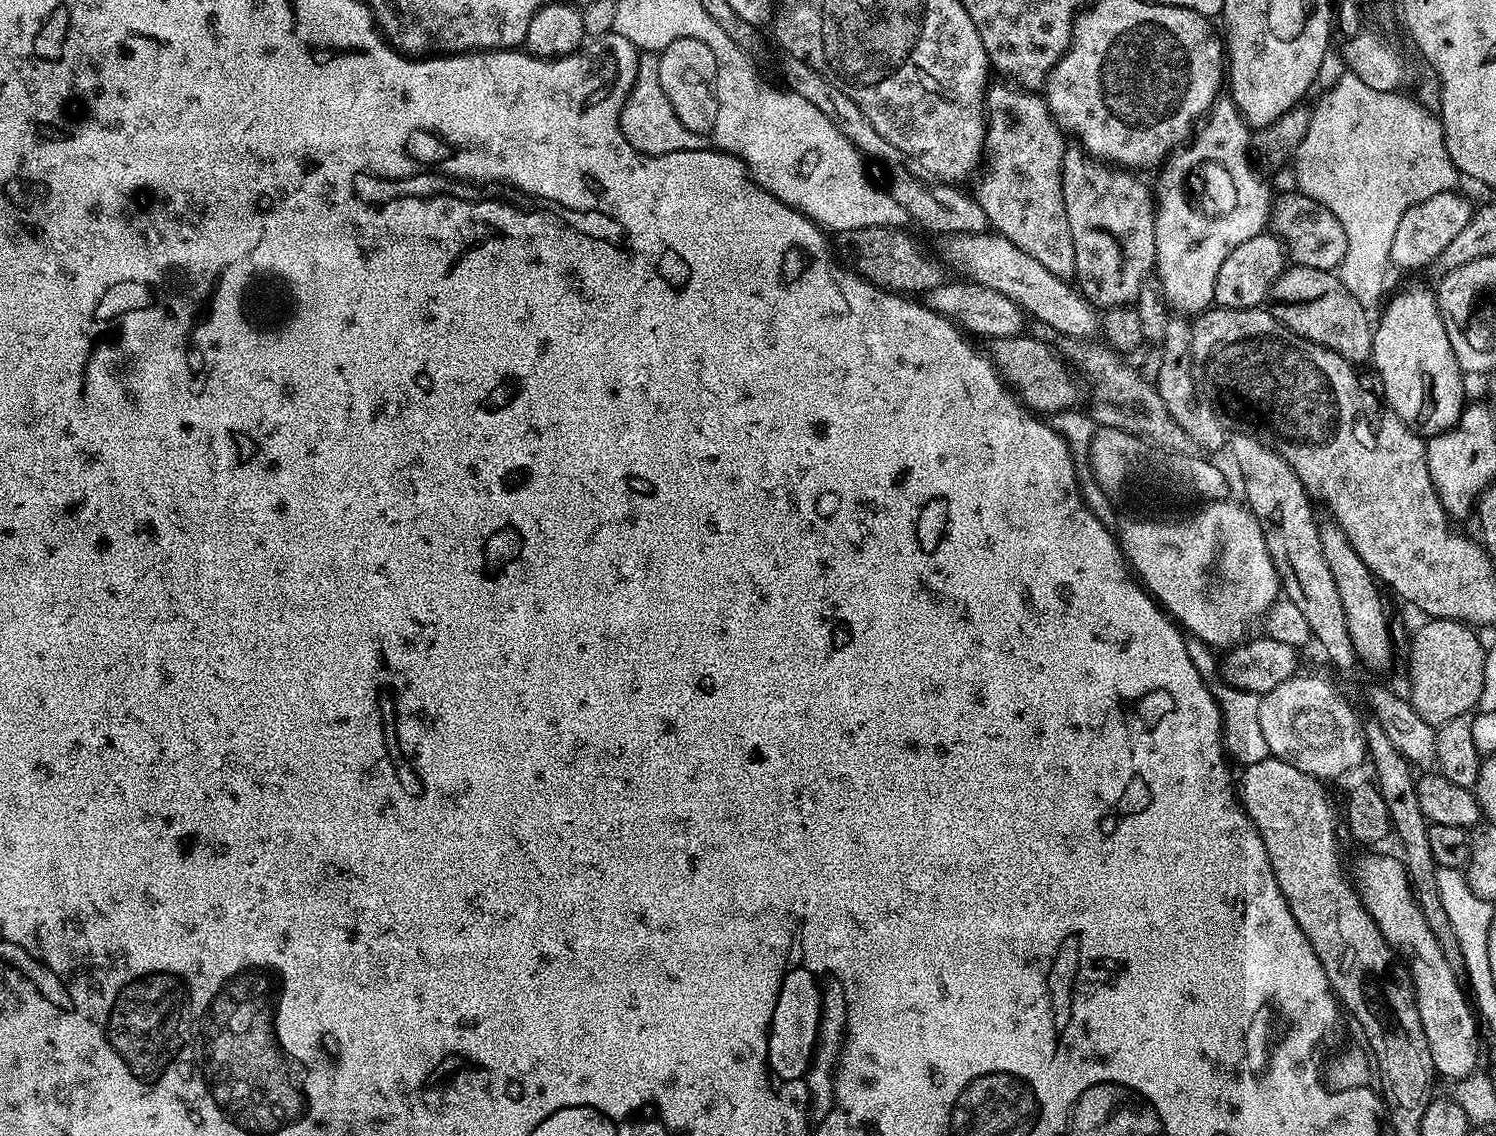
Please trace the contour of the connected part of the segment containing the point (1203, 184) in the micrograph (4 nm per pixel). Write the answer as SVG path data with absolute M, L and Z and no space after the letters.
M1230 98L1217 99L1212 105L1211 112L1204 117L1202 123L1195 129L1194 135L1183 146L1175 149L1172 155L1164 161L1159 169L1160 181L1154 184L1154 203L1156 206L1156 221L1154 222L1154 250L1156 251L1156 266L1154 269L1155 279L1160 279L1160 288L1164 291L1164 300L1180 314L1199 314L1208 311L1214 304L1214 282L1218 278L1218 269L1222 262L1230 255L1230 250L1242 246L1242 242L1250 242L1250 238L1261 235L1269 227L1274 203L1274 191L1256 173L1252 165L1253 157L1250 155L1250 129L1240 111L1236 109L1236 103Z

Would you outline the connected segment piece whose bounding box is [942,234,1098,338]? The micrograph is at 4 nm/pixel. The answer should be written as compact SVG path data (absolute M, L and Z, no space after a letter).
M950 236L943 243L942 260L951 271L953 268L973 284L990 286L990 290L1006 294L1006 298L1010 298L1019 308L1024 309L1031 319L1033 316L1034 319L1041 320L1046 327L1060 332L1061 337L1092 338L1097 335L1097 309L1089 304L1071 283L1050 274L1046 266L1039 264L1038 258L1030 258L1030 254L1018 250L1018 246L1014 246L1014 242L1010 242L1005 236Z

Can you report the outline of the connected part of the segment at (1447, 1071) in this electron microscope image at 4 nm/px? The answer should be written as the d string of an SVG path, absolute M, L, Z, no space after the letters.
M1392 856L1362 857L1356 864L1354 887L1360 894L1360 901L1376 920L1378 930L1382 930L1382 938L1386 938L1388 946L1402 957L1412 974L1418 1018L1422 1018L1422 1030L1426 1030L1426 1042L1430 1042L1430 1058L1436 1067L1437 1077L1445 1076L1449 1082L1455 1082L1471 1076L1477 1071L1479 1064L1476 1063L1480 1060L1478 1016L1462 987L1457 969L1442 954L1442 946L1426 922L1412 884L1408 881L1403 859L1396 857L1395 860Z

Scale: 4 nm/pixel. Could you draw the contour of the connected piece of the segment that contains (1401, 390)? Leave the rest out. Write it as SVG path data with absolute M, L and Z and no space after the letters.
M1404 288L1377 319L1372 334L1371 363L1380 371L1383 399L1393 408L1395 419L1424 438L1450 430L1466 407L1465 373L1456 361L1454 346L1446 338L1442 314L1436 305L1435 291L1428 288Z

